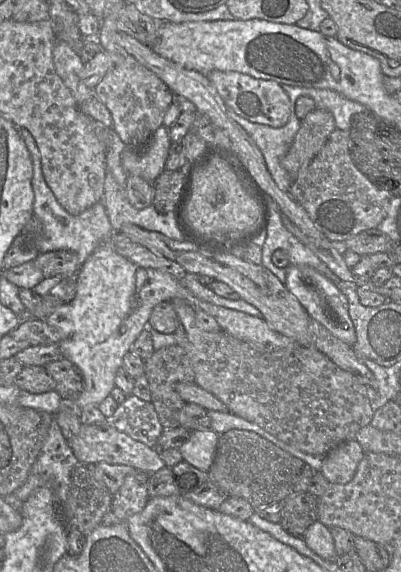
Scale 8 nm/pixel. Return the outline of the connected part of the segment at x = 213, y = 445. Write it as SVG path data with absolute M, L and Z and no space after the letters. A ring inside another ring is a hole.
M194 430L179 448L183 461L203 472L210 469L217 449L219 435L213 430Z

